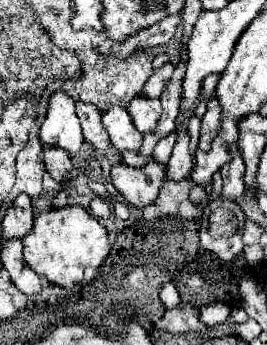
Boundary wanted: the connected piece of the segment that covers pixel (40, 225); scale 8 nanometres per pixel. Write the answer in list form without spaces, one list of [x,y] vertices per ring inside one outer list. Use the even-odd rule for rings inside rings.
[[[78,205],[38,213],[34,219],[34,229],[22,239],[22,245],[26,265],[38,275],[46,277],[48,283],[66,289],[80,283],[88,267],[100,267],[110,253],[108,231]]]

